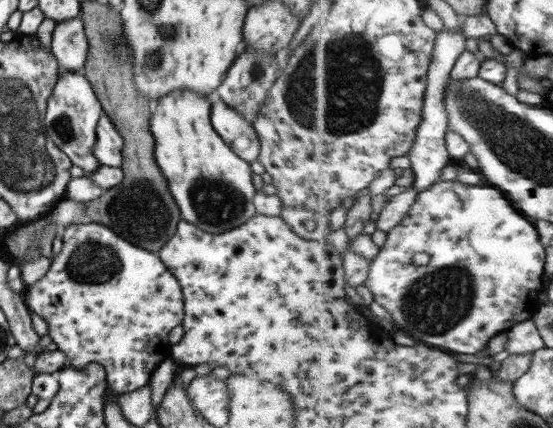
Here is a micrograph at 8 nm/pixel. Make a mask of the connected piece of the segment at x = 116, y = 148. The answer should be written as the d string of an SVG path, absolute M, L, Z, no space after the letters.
M104 114L95 126L95 135L95 144L91 148L92 156L100 165L120 167L123 140Z

